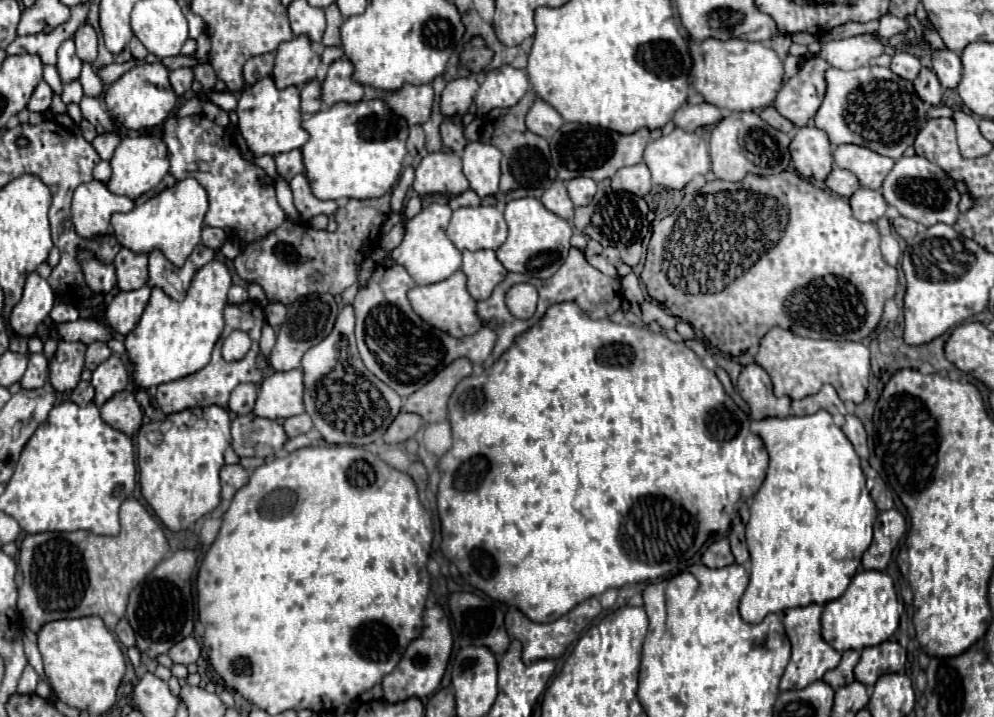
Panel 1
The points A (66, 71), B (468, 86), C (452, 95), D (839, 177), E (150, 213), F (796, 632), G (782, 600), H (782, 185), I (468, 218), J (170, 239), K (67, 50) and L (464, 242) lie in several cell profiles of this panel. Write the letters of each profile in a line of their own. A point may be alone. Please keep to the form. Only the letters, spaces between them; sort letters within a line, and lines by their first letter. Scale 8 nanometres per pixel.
A K
B C
D
E J
F
G
H
I L

